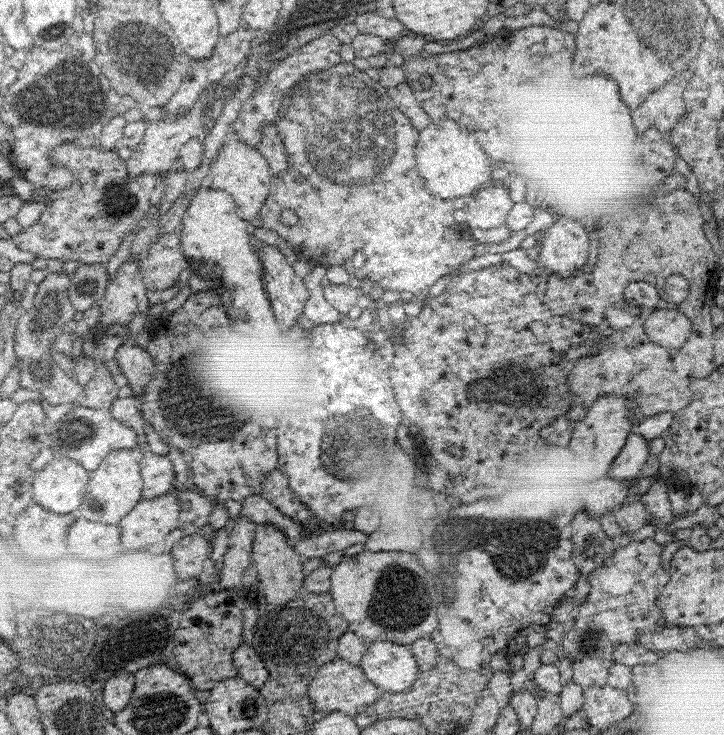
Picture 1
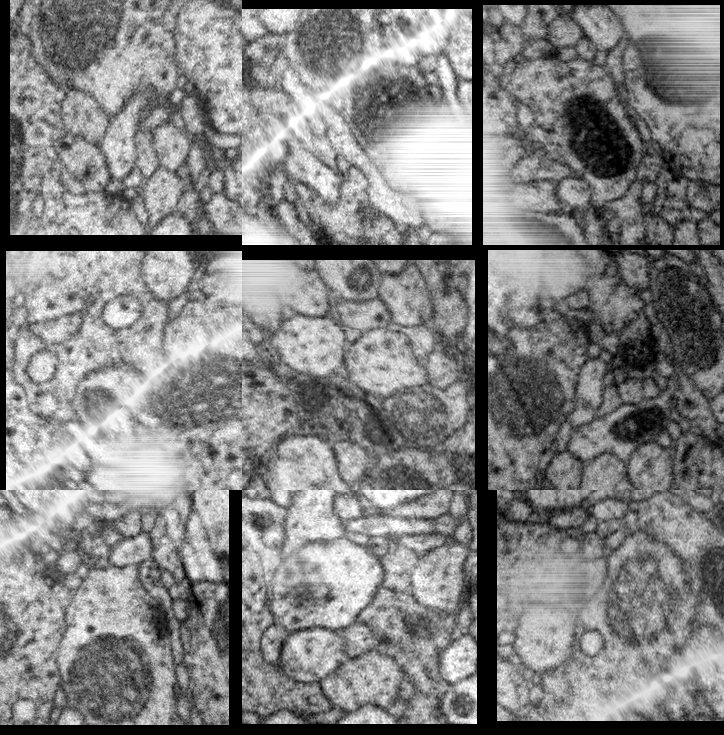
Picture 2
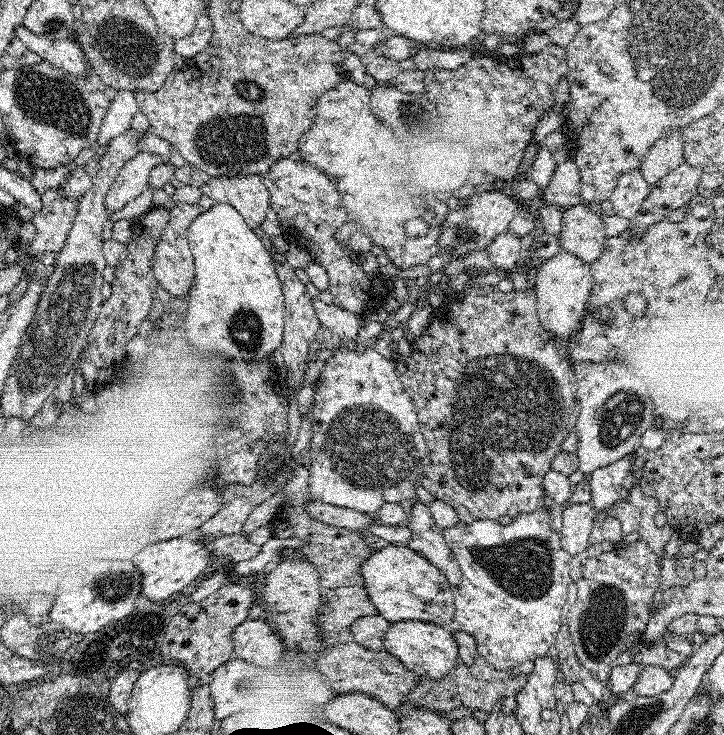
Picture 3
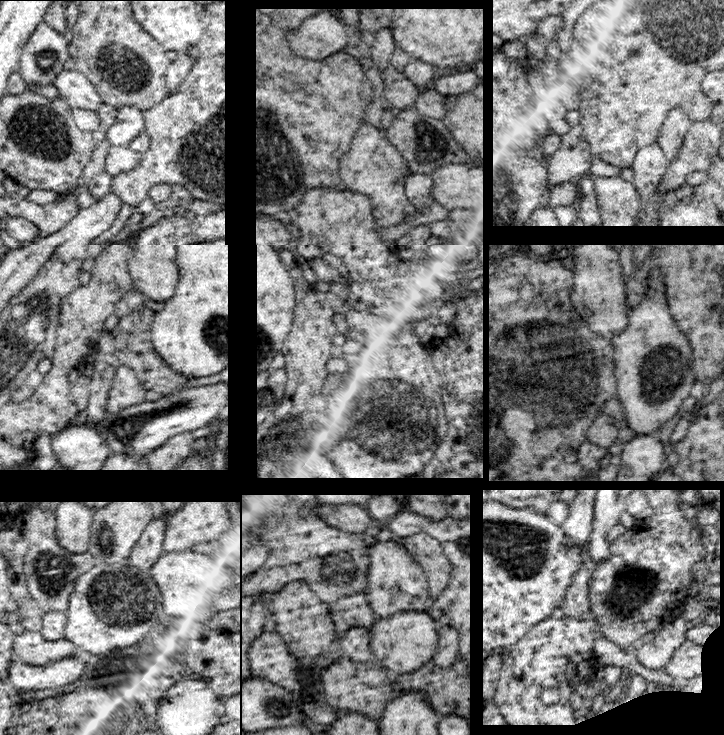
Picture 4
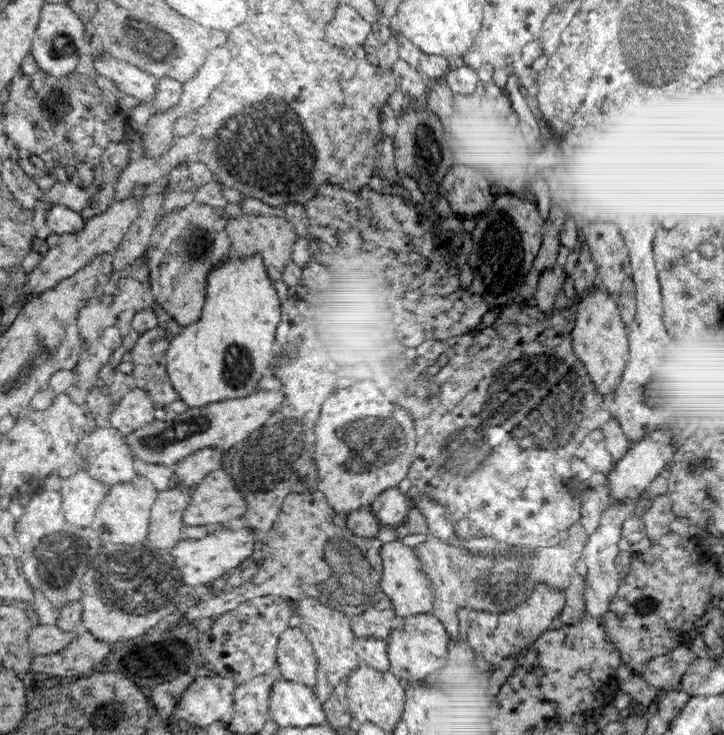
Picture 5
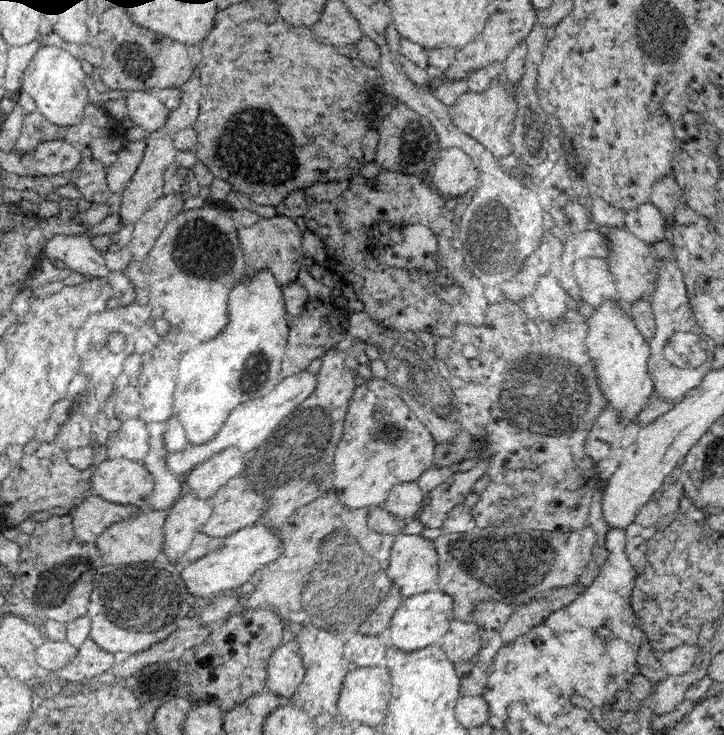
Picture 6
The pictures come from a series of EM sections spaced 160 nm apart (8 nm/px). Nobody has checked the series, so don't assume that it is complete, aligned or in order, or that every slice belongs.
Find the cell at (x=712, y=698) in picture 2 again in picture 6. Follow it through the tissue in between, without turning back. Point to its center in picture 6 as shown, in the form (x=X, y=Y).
(x=277, y=244)

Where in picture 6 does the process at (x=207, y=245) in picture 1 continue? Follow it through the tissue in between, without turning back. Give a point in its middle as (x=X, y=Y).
(x=243, y=364)

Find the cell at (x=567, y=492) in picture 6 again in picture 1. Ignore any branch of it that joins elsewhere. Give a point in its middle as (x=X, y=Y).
(x=486, y=366)

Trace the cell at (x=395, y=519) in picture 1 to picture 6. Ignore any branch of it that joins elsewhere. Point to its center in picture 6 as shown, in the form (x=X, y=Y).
(x=482, y=565)

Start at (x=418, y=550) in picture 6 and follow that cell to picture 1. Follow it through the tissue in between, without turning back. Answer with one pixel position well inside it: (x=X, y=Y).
(x=386, y=596)

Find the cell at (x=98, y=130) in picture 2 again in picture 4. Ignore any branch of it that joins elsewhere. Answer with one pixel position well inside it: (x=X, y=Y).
(x=677, y=124)

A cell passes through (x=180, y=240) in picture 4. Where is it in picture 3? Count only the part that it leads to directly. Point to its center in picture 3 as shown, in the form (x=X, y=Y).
(x=174, y=267)

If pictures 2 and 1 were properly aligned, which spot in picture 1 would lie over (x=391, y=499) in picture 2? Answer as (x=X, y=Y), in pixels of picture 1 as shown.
(x=336, y=505)

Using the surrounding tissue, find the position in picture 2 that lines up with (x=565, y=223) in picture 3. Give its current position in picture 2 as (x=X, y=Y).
(x=170, y=196)

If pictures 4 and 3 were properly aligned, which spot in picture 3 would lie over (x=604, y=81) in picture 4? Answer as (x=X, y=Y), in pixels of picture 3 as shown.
(x=592, y=123)

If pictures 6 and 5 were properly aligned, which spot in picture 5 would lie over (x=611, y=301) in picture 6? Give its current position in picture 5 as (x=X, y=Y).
(x=601, y=308)

